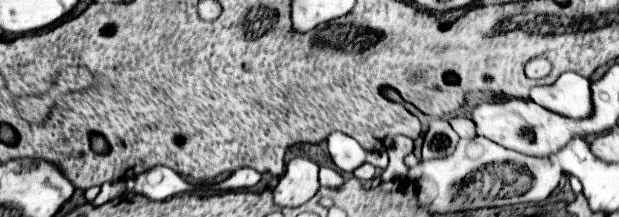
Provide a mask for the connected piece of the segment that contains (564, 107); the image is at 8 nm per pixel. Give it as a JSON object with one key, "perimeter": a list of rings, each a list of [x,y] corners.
{"perimeter":[[[563,72],[551,86],[531,88],[531,100],[565,116],[583,118],[591,114],[589,80],[577,72]]]}

